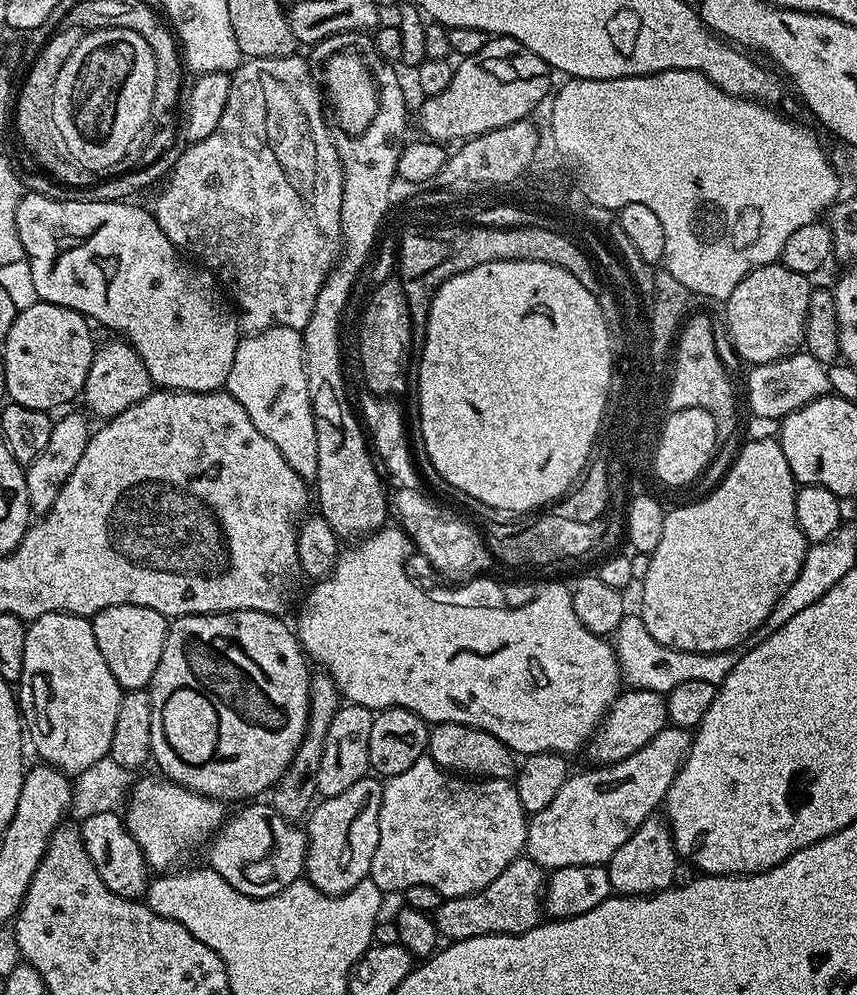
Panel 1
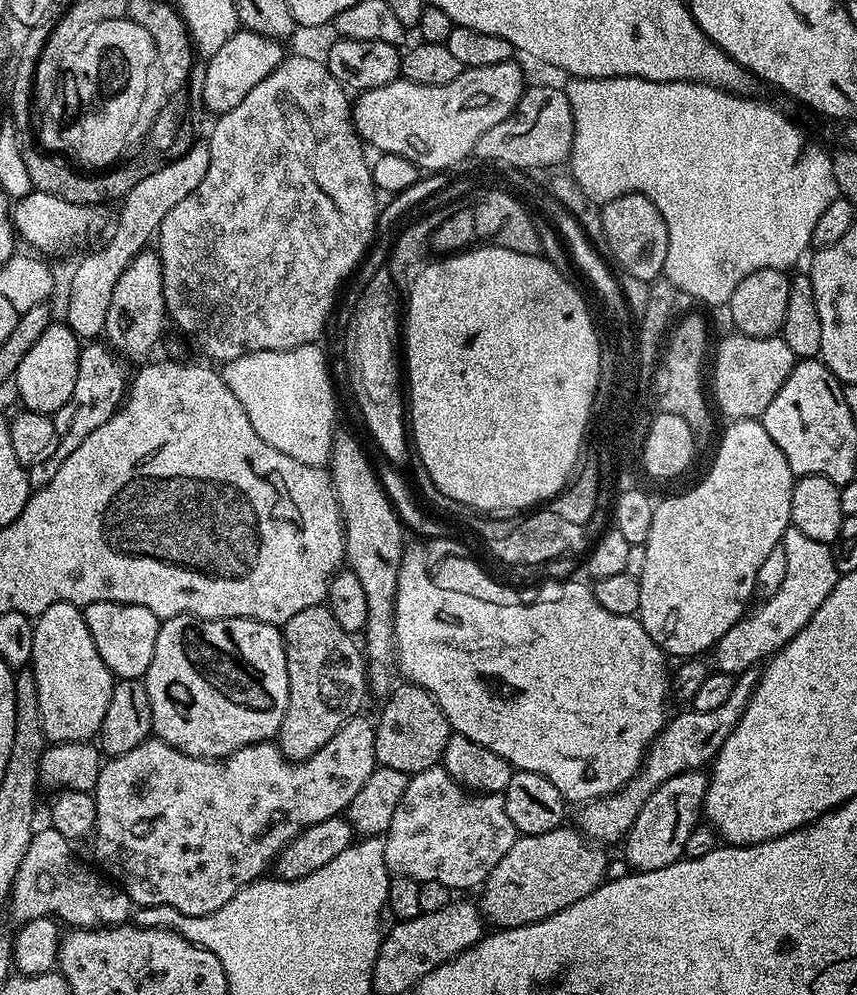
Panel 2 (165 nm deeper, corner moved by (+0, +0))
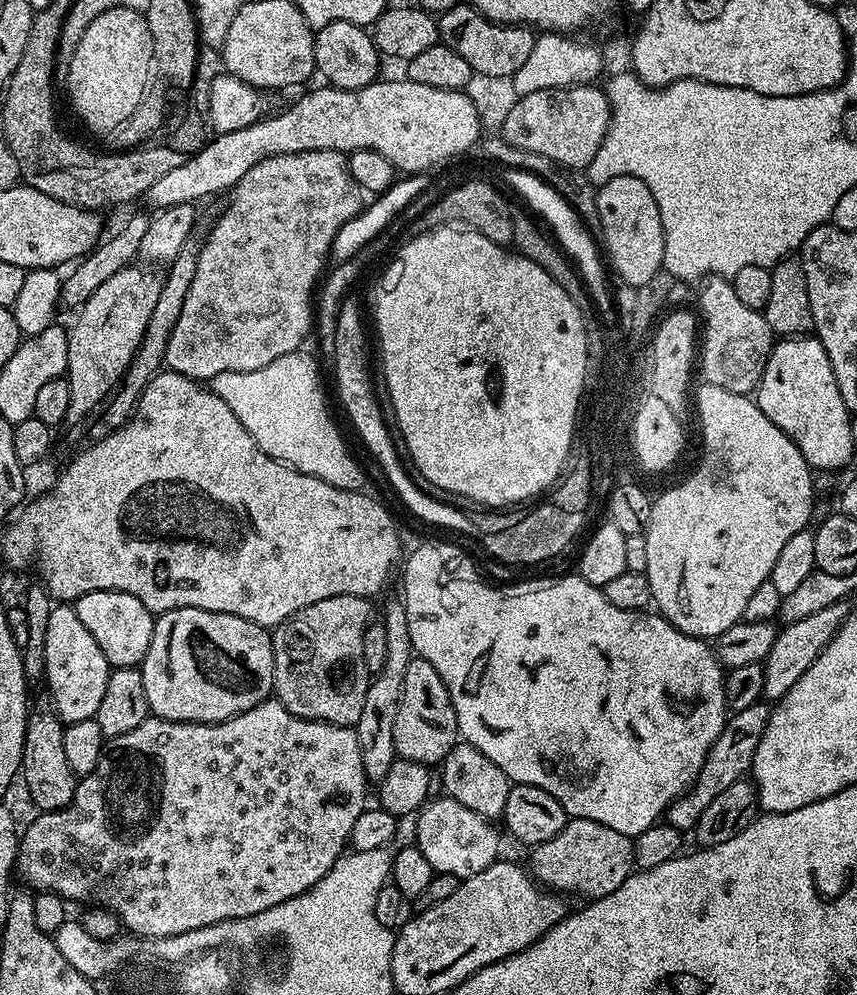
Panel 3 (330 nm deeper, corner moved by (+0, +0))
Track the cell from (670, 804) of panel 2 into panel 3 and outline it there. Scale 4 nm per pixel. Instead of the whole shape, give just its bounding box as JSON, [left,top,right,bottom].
[667,702,769,830]

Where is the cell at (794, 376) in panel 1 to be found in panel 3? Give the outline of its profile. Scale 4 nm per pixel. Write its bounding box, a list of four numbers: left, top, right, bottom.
[698,276,774,396]

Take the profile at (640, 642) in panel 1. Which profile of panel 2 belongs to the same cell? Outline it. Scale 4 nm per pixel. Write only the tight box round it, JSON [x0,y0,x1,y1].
[711,526,838,676]

